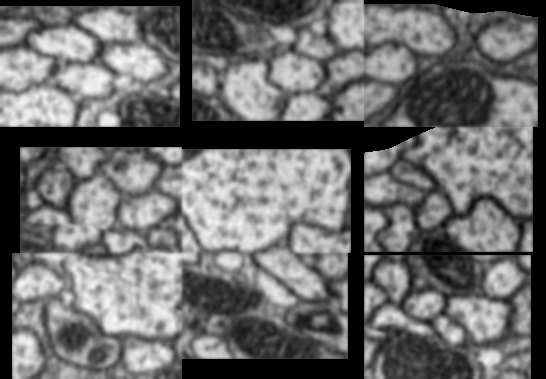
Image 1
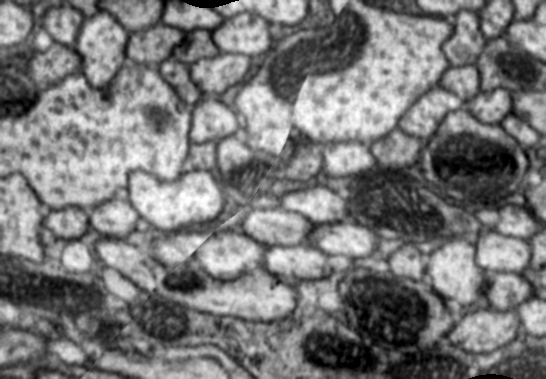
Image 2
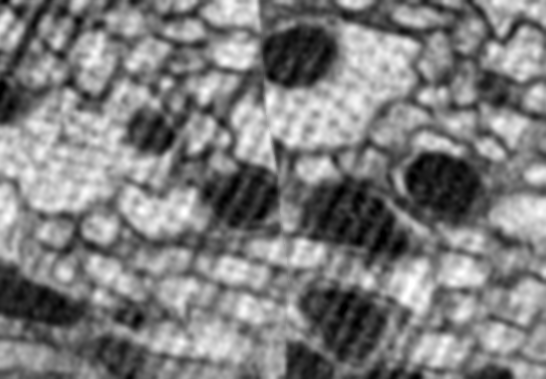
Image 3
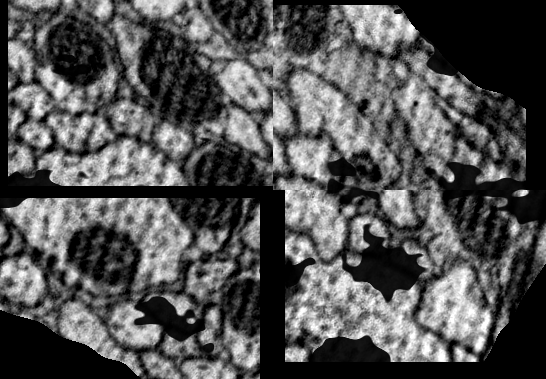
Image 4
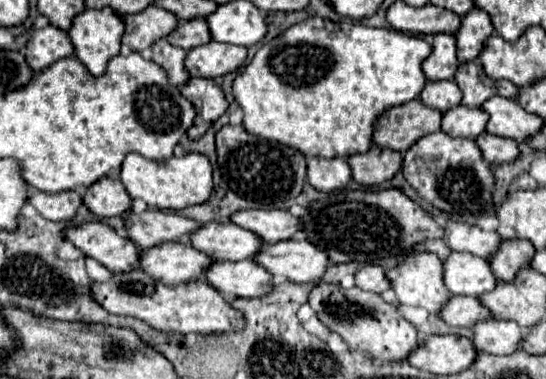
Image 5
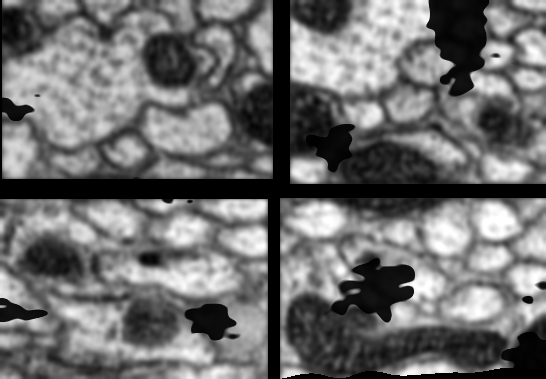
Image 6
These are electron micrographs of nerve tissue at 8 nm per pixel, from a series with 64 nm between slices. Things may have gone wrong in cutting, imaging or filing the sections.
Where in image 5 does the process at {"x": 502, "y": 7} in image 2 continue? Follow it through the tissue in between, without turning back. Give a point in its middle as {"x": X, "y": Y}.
{"x": 477, "y": 27}

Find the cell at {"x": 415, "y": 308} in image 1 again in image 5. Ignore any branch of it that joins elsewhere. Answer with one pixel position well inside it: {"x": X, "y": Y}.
{"x": 459, "y": 122}

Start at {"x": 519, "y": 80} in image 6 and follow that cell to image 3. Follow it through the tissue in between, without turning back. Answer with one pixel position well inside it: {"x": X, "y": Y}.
{"x": 488, "y": 148}

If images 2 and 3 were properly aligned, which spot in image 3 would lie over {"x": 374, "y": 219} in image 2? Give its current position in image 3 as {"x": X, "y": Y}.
{"x": 344, "y": 234}

